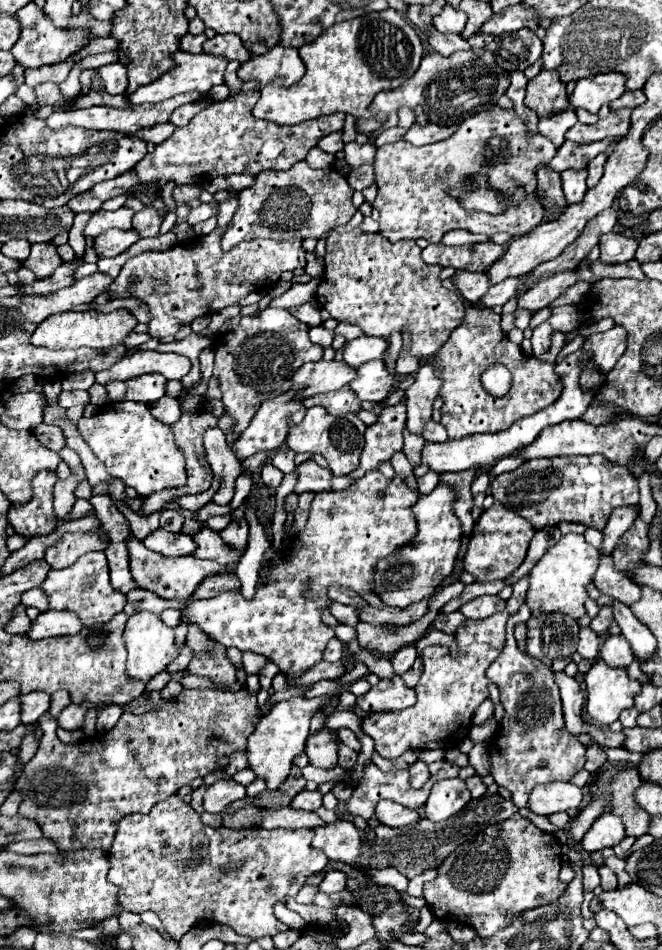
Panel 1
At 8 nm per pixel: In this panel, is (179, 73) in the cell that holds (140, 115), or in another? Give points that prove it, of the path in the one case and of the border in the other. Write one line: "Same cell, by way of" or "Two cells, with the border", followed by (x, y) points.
Two cells, with the border (131, 105), (162, 103), (180, 94), (193, 91), (201, 92), (205, 97)

